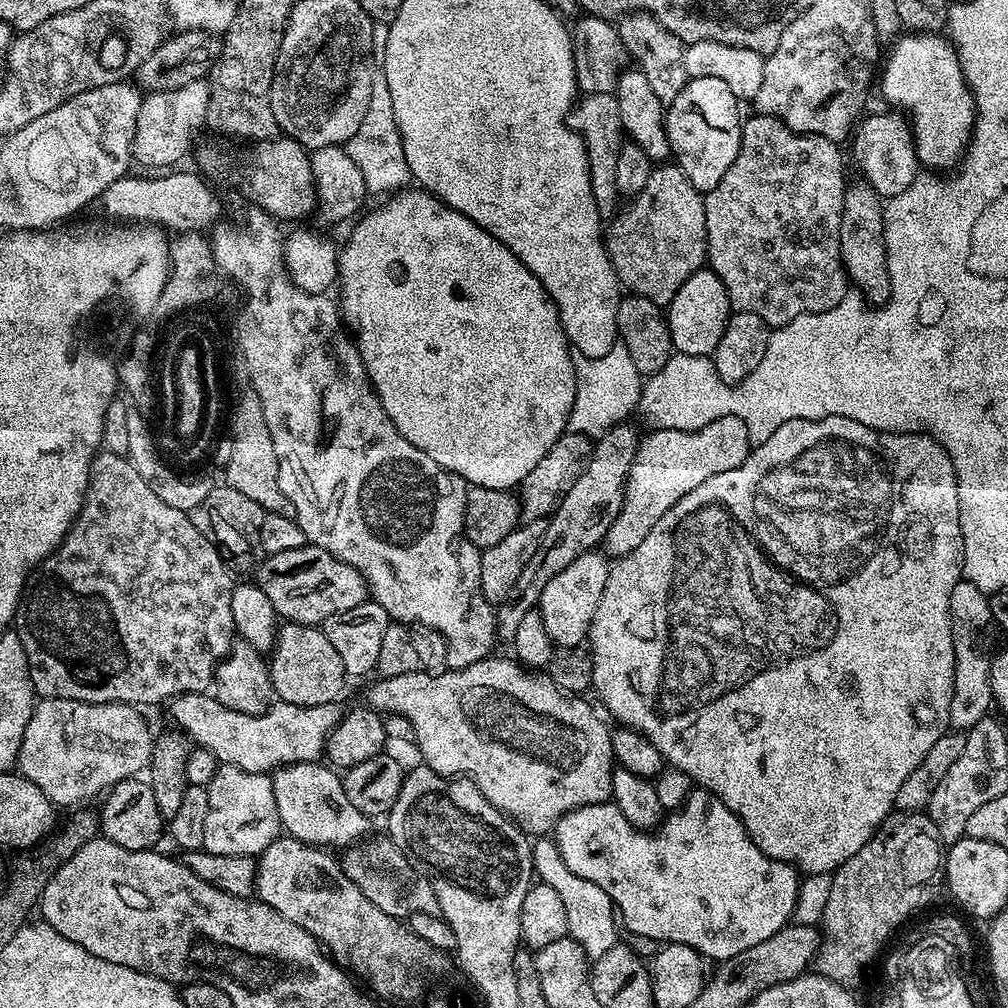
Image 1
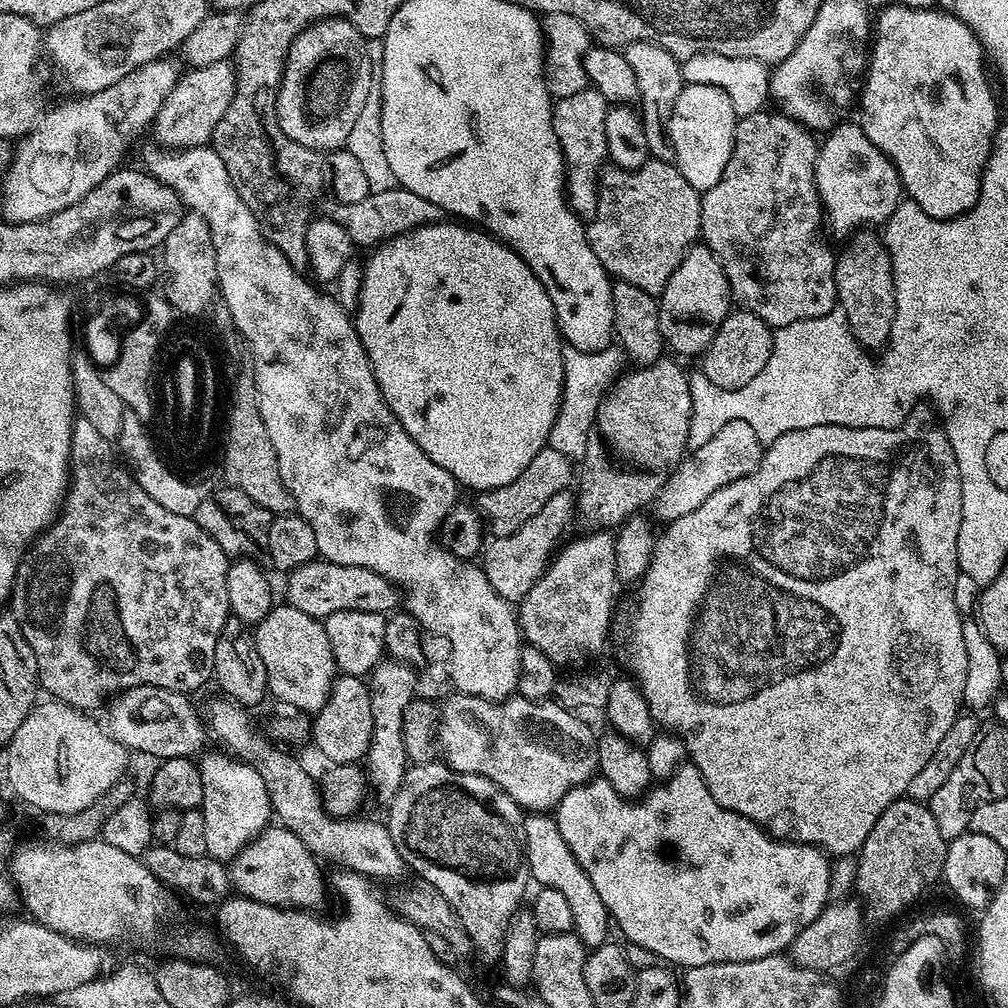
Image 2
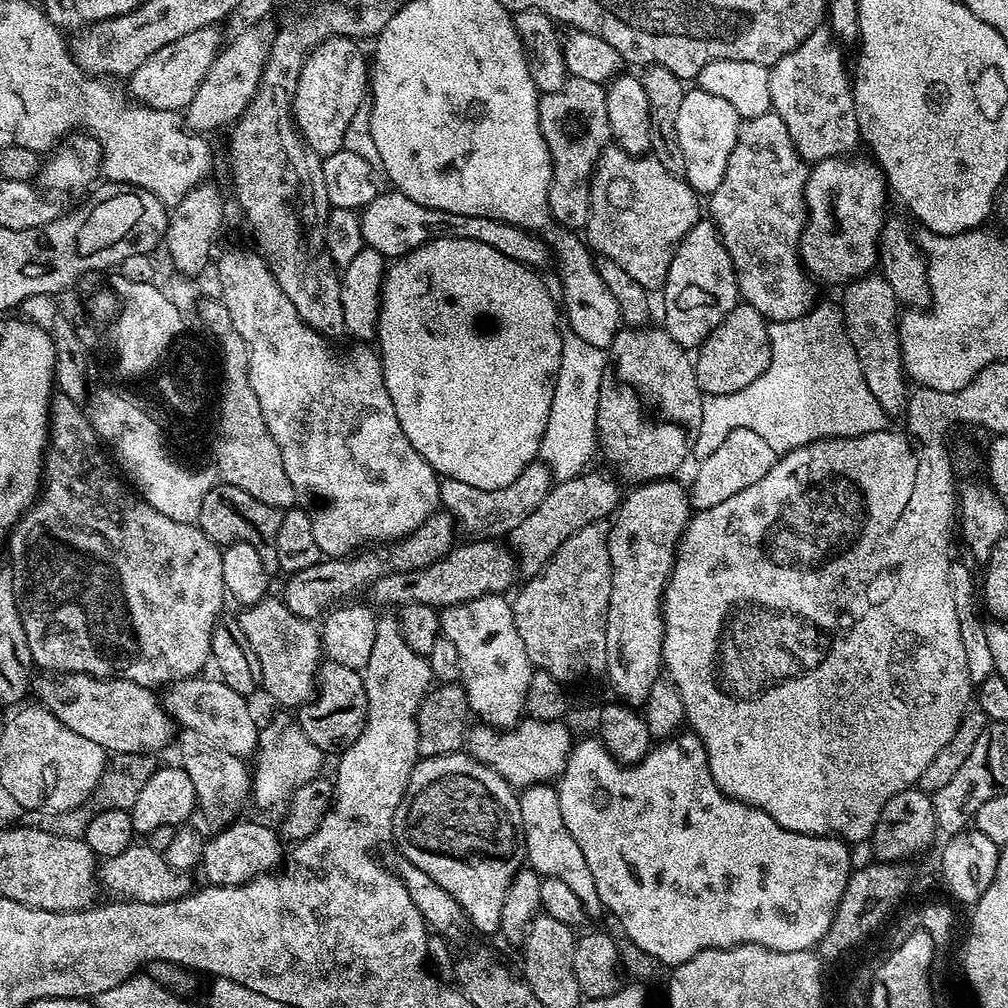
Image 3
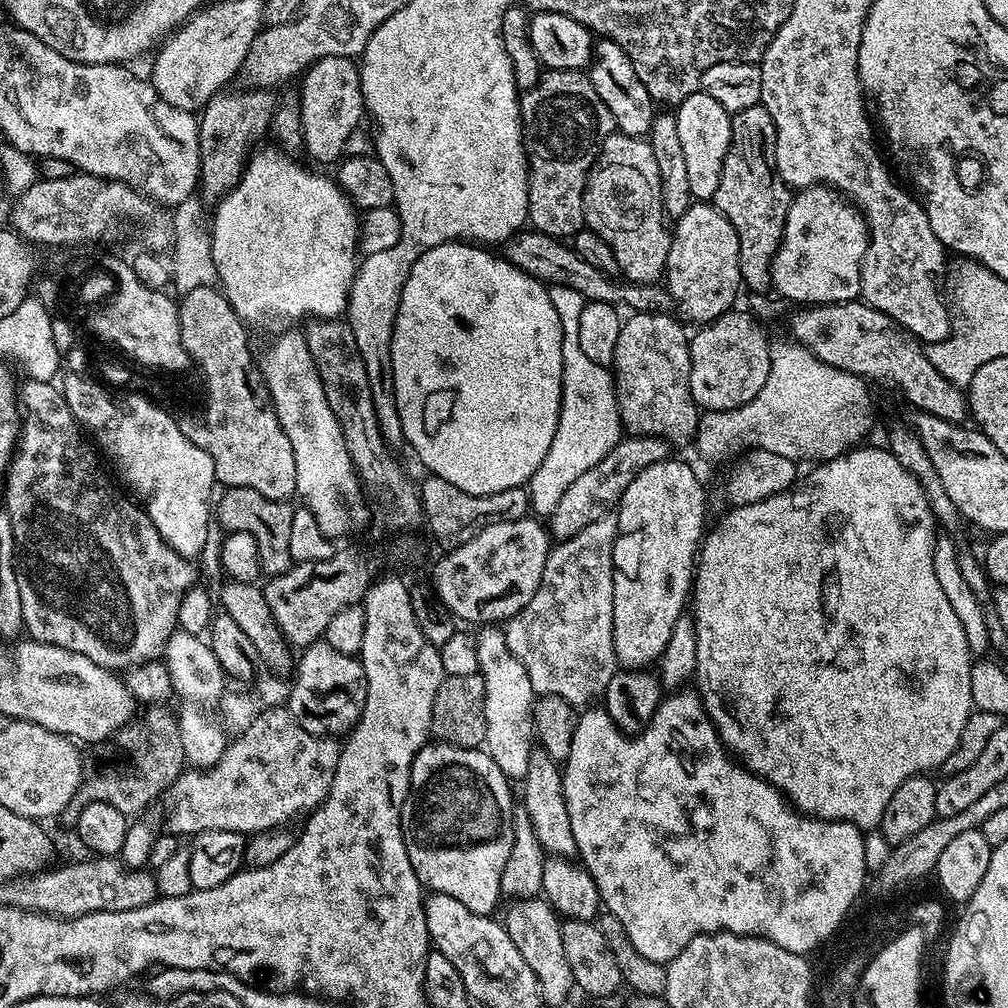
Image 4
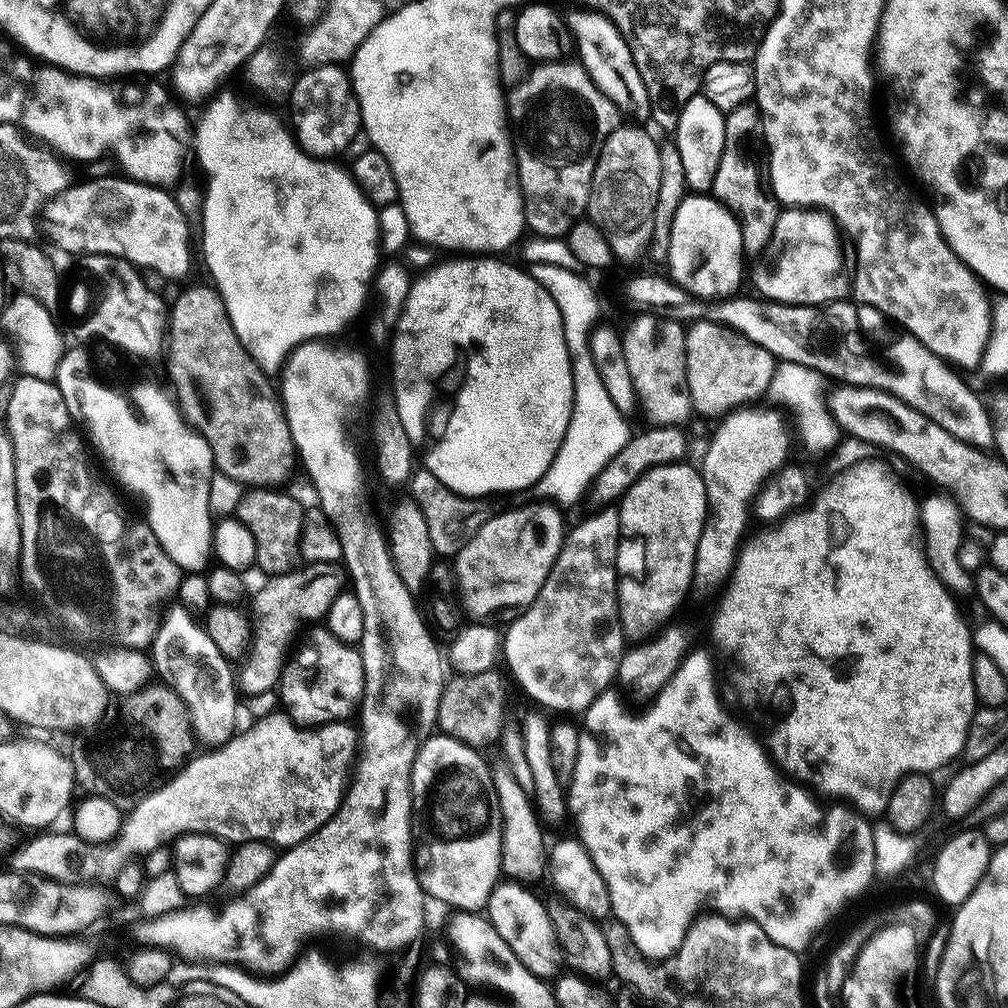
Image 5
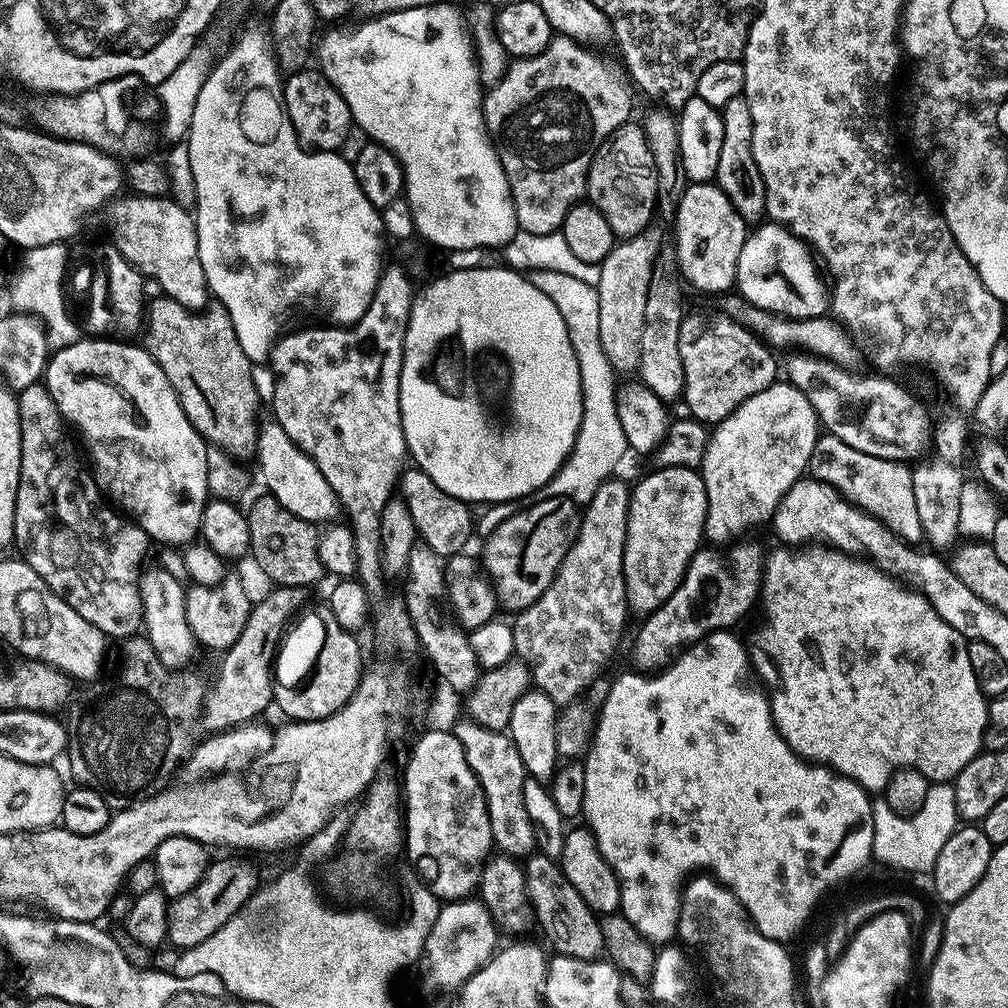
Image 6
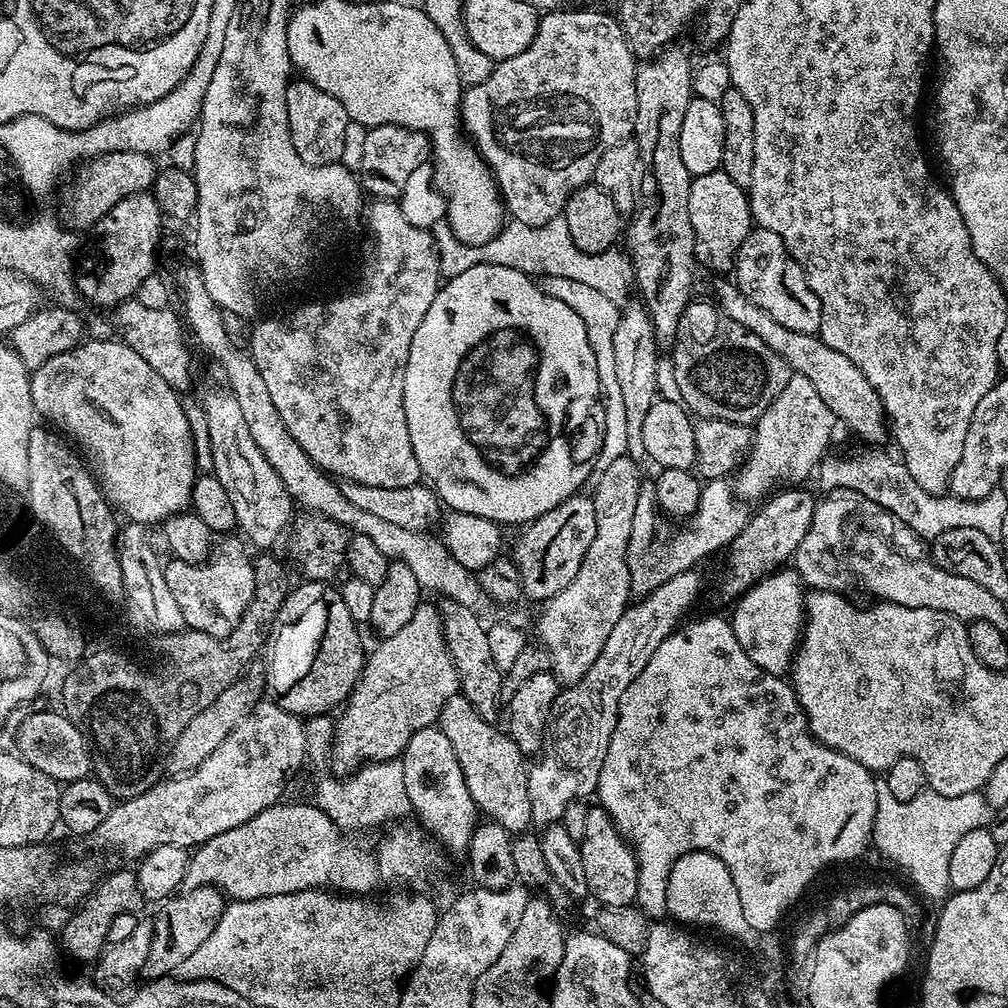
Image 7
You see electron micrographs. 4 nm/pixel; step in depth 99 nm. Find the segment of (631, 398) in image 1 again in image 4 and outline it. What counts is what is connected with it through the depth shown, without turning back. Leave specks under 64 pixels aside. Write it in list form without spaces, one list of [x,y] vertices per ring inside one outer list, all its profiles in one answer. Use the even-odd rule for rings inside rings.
[[[565,284],[551,285],[548,293],[550,302],[554,302],[554,310],[558,310],[558,322],[562,322],[562,402],[554,442],[550,442],[542,466],[534,470],[526,485],[531,511],[540,518],[551,517],[554,506],[558,506],[558,498],[562,498],[590,466],[598,466],[622,439],[613,373],[603,364],[590,362],[590,357],[582,351],[582,342],[578,342],[578,322],[586,303],[584,296]]]

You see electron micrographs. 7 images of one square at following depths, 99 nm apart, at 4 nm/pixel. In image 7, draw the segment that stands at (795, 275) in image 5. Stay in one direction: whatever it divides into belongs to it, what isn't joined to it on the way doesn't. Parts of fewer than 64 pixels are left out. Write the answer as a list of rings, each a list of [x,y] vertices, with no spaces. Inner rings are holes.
[[[756,226],[742,242],[736,255],[734,265],[734,283],[740,287],[742,294],[750,298],[774,322],[782,322],[790,330],[819,333],[820,303],[806,282],[806,274],[798,266],[798,262],[786,250],[782,238],[770,230]]]

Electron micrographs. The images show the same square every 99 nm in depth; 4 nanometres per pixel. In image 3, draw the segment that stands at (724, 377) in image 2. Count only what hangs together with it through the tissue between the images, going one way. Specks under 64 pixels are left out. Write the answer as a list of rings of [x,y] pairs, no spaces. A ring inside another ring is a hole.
[[[740,302],[716,329],[706,337],[694,356],[696,381],[705,397],[725,396],[746,390],[770,366],[772,334],[769,321],[754,306]]]

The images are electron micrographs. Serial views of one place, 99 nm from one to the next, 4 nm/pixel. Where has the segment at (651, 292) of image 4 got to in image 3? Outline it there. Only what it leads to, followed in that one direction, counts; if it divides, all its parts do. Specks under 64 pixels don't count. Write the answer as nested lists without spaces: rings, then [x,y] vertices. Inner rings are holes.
[[[395,190],[387,191],[381,191],[358,212],[365,245],[385,258],[405,256],[407,252],[421,248],[428,241],[437,240],[441,236],[442,238],[466,238],[470,242],[482,242],[486,246],[494,246],[494,250],[506,254],[506,258],[514,258],[514,262],[524,264],[533,270],[541,270],[540,268],[553,263],[552,250],[543,235],[485,216],[439,212],[414,202],[414,198],[406,194]]]

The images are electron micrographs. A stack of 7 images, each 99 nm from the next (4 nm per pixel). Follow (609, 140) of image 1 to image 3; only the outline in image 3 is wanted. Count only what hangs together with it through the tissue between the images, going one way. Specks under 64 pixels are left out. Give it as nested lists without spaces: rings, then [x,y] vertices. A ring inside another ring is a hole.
[[[569,78],[564,81],[562,90],[543,93],[540,98],[540,133],[552,159],[548,207],[553,217],[568,230],[584,230],[588,226],[592,172],[612,140],[610,114],[606,114],[607,97],[605,85]]]

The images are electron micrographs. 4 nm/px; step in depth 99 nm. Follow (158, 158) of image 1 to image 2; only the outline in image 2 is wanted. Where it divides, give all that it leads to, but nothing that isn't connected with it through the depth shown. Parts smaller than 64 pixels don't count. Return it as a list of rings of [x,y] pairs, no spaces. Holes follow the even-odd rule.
[[[228,60],[185,71],[174,90],[170,90],[162,110],[158,110],[154,121],[155,143],[169,150],[205,147],[212,139],[214,126],[222,122],[222,114],[226,114],[235,93],[236,69]]]

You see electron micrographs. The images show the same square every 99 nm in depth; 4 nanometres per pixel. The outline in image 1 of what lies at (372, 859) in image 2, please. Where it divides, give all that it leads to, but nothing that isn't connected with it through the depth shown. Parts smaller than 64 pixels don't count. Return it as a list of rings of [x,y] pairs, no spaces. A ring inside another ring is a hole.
[[[324,762],[287,764],[271,773],[274,806],[278,806],[281,829],[304,844],[315,844],[325,850],[351,849],[368,832],[369,817],[351,805],[346,798],[344,782],[337,769]]]

